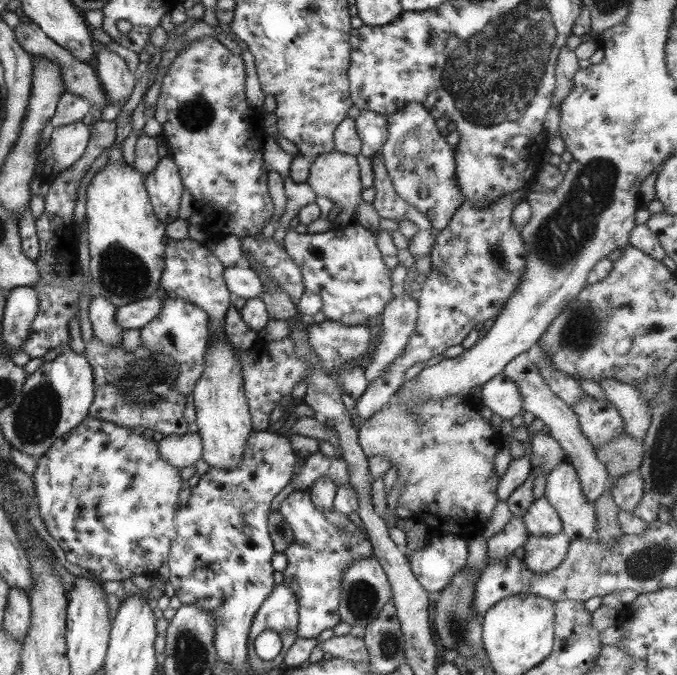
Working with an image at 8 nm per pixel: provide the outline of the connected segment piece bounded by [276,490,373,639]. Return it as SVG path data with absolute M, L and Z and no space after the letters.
M308 490L291 491L276 511L293 534L292 541L282 552L286 556L286 567L281 571L280 584L293 593L297 603L297 638L315 639L323 630L333 629L335 624L339 624L336 608L342 568L353 559L373 557L372 546L367 536L364 536L344 514L339 514L335 509L321 514L310 501Z

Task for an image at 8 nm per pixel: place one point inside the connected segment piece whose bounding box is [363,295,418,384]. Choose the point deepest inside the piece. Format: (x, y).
(399, 315)

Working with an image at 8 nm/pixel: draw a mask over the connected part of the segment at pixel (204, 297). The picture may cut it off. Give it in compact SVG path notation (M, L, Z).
M167 237L164 252L164 267L160 277L160 287L166 297L179 298L201 307L208 316L210 332L222 332L225 312L229 308L229 292L223 281L224 266L207 250L202 242L189 238L173 241Z

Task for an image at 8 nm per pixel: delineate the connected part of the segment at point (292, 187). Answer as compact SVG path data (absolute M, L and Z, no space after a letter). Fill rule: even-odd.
M287 178L284 180L285 212L278 221L278 228L271 235L271 239L278 244L283 243L283 237L290 227L291 219L295 218L301 208L314 202L316 197L306 183L297 184Z

